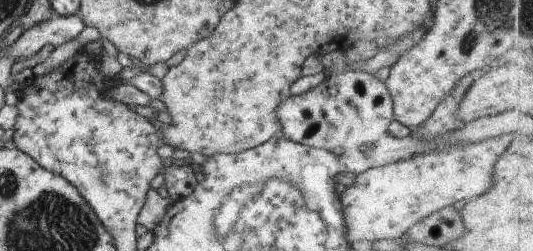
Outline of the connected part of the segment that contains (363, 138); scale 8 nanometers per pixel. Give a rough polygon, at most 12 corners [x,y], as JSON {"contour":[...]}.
{"contour":[[341,72],[275,108],[279,135],[331,152],[395,120],[373,73]]}

